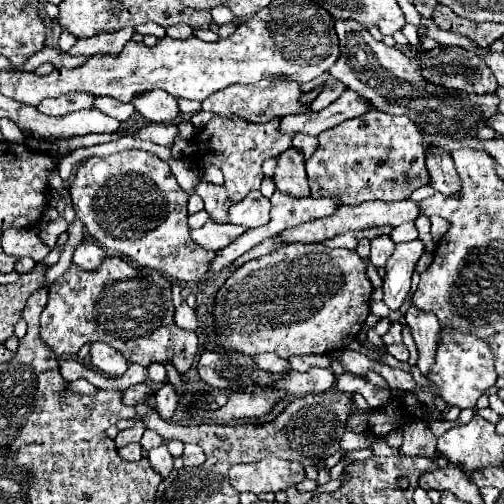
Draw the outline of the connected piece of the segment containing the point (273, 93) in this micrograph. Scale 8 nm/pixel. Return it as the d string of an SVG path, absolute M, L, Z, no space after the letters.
M282 78L278 80L260 80L254 86L244 86L244 84L232 84L220 92L214 92L204 100L204 112L212 112L216 116L238 116L248 122L268 122L276 116L288 116L288 114L298 114L298 112L310 112L310 108L300 106L298 98L302 96L300 86L286 82Z

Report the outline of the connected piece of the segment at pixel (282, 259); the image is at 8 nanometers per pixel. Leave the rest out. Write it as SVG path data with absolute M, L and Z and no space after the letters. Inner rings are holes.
M288 244L268 256L246 262L226 280L216 294L216 332L224 348L248 356L260 352L274 352L280 358L290 358L294 354L328 354L344 350L352 340L356 340L370 314L370 294L372 284L358 252L328 248L324 244Z

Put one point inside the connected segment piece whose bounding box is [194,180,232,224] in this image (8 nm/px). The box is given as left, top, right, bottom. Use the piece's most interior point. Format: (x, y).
(215, 197)

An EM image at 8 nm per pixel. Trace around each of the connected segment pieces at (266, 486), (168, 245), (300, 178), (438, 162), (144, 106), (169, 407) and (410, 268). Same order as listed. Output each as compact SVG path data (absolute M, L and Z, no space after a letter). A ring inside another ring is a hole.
M280 458L260 460L256 464L238 464L230 468L230 484L238 492L278 492L290 484L298 484L304 478L304 468L298 462Z
M124 150L108 158L88 158L78 164L70 194L86 232L100 246L130 256L138 266L164 272L172 280L198 282L216 256L192 242L186 212L190 194L180 188L170 164L152 152Z
M288 148L286 152L280 154L272 180L280 192L286 192L298 198L310 196L306 170L304 170L304 156L300 156L296 148Z
M434 148L426 160L426 168L432 176L432 188L444 196L460 196L460 176L450 154Z
M144 92L136 96L132 104L150 122L174 122L180 116L178 102L174 96L168 96L168 92Z
M164 384L158 392L156 392L156 412L160 414L162 420L172 420L174 412L176 412L176 406L178 406L178 396L174 392L174 388L170 384Z
M412 240L404 244L396 244L394 254L388 258L384 266L384 302L390 308L400 308L404 304L406 294L410 292L410 280L414 274L414 266L418 258L424 254L422 240Z

